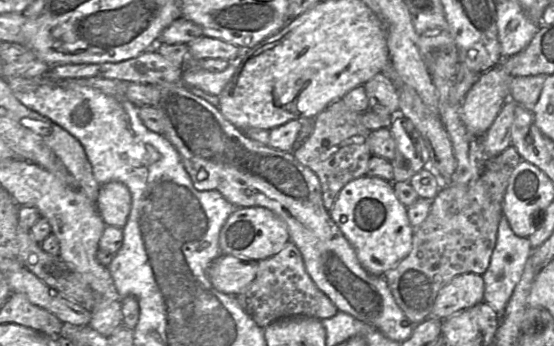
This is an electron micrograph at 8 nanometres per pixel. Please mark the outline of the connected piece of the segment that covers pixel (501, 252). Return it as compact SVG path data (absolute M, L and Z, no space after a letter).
M502 215L499 221L496 245L491 255L490 264L482 274L484 281L484 301L501 317L512 292L519 282L524 266L533 252L528 237L519 237L511 229L507 219Z

